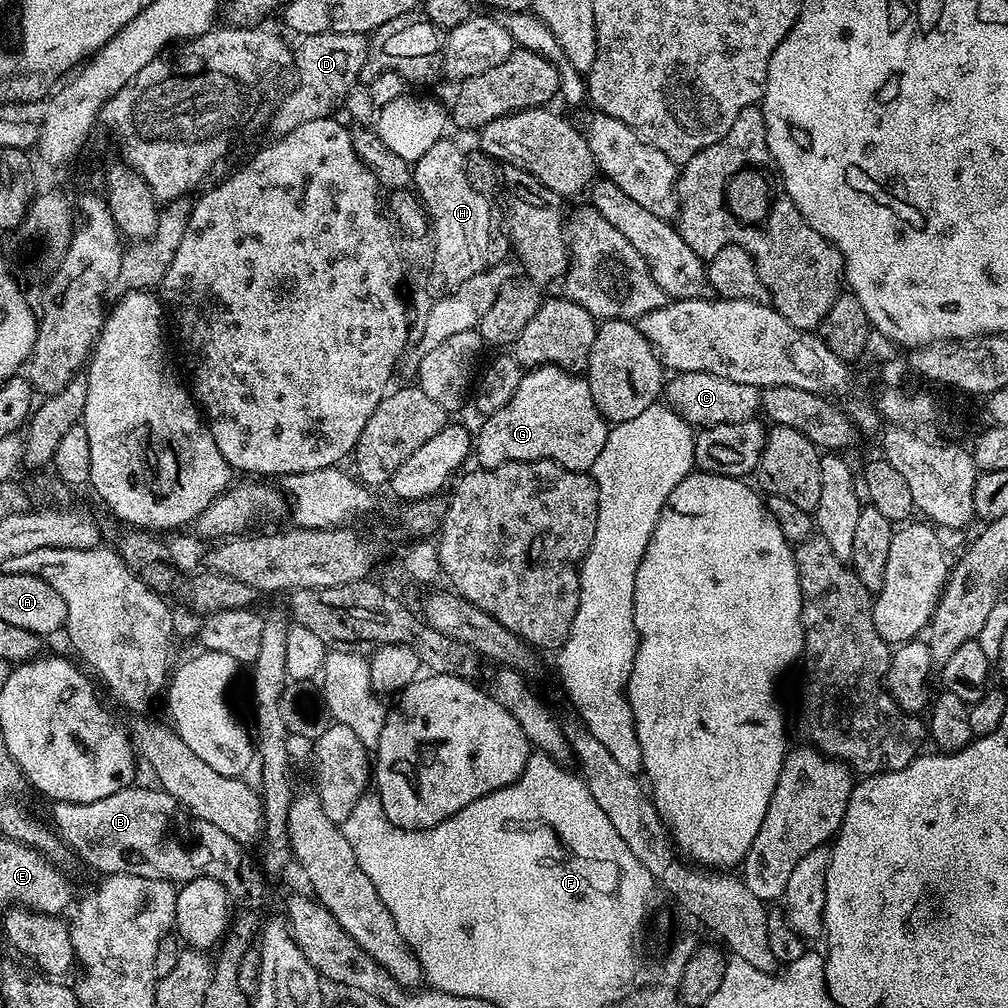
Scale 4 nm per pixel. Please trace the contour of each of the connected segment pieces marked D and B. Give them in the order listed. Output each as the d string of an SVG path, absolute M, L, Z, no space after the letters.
M327 32L303 37L294 48L294 80L296 85L279 101L270 117L272 136L279 138L298 130L302 122L329 118L335 108L343 105L346 94L360 80L362 66L366 66L369 37L363 32Z
M156 786L136 787L123 788L106 798L98 798L98 802L55 801L51 805L50 824L63 840L65 849L69 853L77 852L94 871L104 876L134 874L166 880L173 886L209 876L214 882L222 882L235 903L237 900L246 908L263 906L265 873L256 860L244 856L245 849L237 840L205 820L196 820L185 840L164 836L172 824L172 815L178 812L175 798Z

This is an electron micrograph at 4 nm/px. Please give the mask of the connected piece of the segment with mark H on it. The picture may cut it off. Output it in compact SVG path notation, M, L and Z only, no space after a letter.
M445 138L434 142L422 158L414 161L411 169L414 191L431 217L436 240L431 287L441 288L439 291L444 294L462 286L466 278L485 271L489 263L488 247L492 244L492 208L464 165L465 155L465 149L460 149L451 138Z

